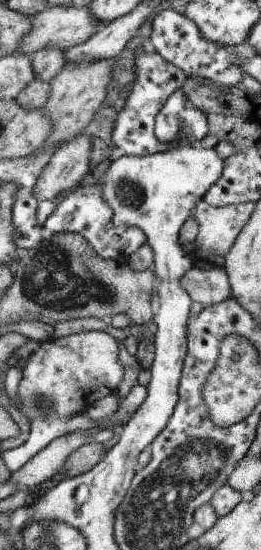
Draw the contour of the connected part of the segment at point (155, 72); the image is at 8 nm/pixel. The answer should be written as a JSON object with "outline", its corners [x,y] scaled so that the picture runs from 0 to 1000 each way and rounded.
{"outline":[[[533,87],[513,104],[513,153],[483,175],[479,191],[452,204],[433,225],[425,255],[460,280],[494,284],[552,284],[594,280],[651,269],[690,267],[705,255],[716,255],[716,236],[697,235],[693,245],[651,262],[628,262],[598,249],[598,213],[628,196],[640,184],[693,162],[720,138],[670,118],[636,111],[605,95],[563,96],[548,87]]]}

